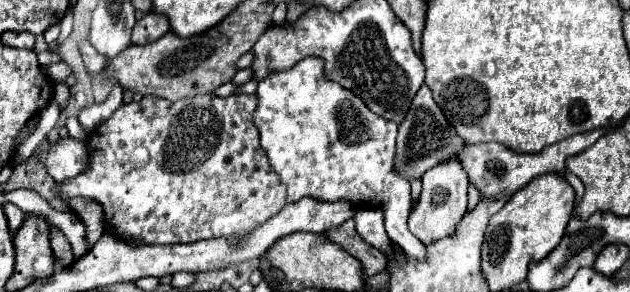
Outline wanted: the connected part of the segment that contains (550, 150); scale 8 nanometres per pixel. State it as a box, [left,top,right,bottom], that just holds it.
[461,129,607,197]

